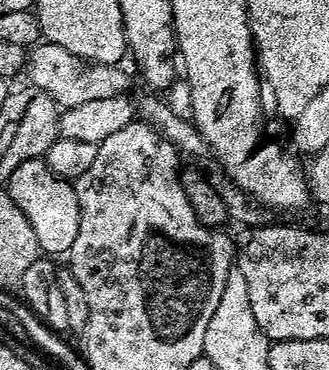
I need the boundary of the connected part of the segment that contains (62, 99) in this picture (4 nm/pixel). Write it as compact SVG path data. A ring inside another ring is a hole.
M41 42L26 56L26 73L31 87L42 90L51 100L55 100L61 109L82 106L82 102L98 102L98 98L114 98L125 95L129 90L128 76L120 64L99 64L93 60L78 58L62 46Z

